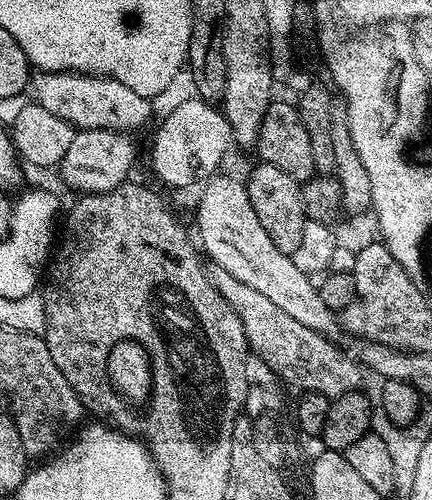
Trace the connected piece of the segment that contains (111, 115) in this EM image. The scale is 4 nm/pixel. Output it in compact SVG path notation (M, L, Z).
M36 70L32 74L29 91L34 102L41 105L41 109L49 109L49 113L57 113L72 127L80 131L89 129L109 129L110 131L122 131L124 133L135 133L138 127L143 127L151 119L152 100L141 97L141 93L133 93L129 85L121 85L121 81L96 77L78 71L41 71Z

